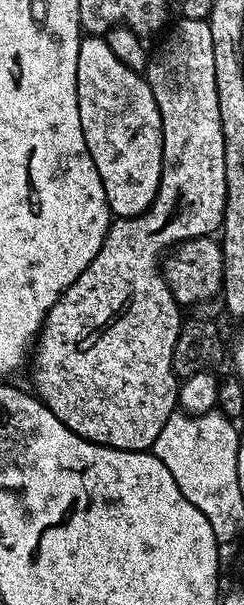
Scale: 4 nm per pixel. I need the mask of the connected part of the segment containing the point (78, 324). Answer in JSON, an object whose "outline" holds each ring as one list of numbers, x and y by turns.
{"outline":[[182,17,169,30,170,38,159,47,153,50,152,56,147,60,146,72,144,74,147,83,152,87,152,95,156,99,156,107,162,124,162,174,158,184,158,194,154,205,162,205,162,217,155,211,147,211,139,217,120,217,110,222,110,232,107,233,96,259,88,263,86,270,79,275,76,283,68,287,65,293,58,298,58,302,46,313,46,321,42,324,42,330,38,333,36,344,32,349,32,365,34,361,34,385,37,396,76,435,80,435,85,441,91,441,97,445,107,445,113,449,137,449,146,451,153,446,156,435,160,435,164,423,176,411,178,405,179,378,174,375,172,367,172,351,176,347,178,332,182,329,184,320,183,310,178,300,172,295,168,283,162,274,160,264,164,254,179,245,181,241,187,241,193,237,208,237,217,234,222,228,222,216,226,210,226,172,224,171,224,131,220,123,220,103,216,95,216,59,212,55,212,27,209,20,188,19]]}

